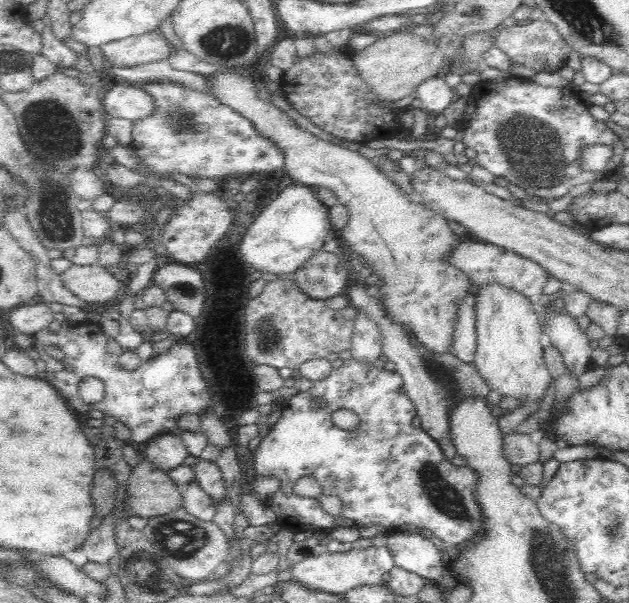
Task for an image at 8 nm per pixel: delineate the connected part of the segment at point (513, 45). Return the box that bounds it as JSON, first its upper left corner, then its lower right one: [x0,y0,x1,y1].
[493,17,571,72]

